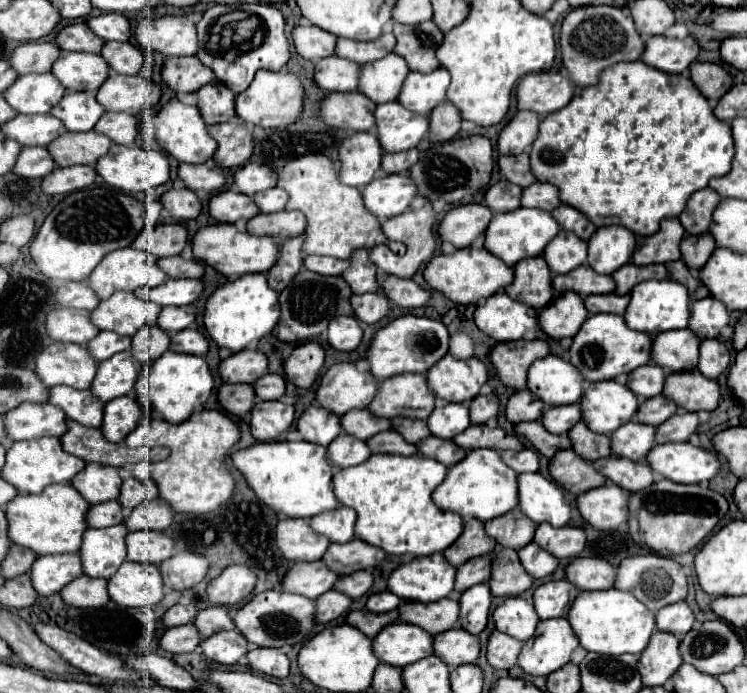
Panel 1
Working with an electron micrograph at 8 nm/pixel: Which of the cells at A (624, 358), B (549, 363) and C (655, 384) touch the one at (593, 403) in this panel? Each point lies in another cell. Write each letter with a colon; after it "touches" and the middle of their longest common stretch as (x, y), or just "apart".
A: touches (601, 380)
B: touches (582, 393)
C: touches (633, 392)

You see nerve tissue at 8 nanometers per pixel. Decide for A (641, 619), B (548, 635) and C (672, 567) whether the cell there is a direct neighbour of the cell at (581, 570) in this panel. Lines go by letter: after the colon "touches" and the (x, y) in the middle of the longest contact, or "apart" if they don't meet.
A: touches (596, 590)
B: apart
C: touches (615, 577)

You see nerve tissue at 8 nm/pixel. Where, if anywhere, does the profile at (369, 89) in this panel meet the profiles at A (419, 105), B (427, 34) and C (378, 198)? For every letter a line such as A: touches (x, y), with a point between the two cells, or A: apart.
A: touches (402, 86)
B: touches (403, 59)
C: apart

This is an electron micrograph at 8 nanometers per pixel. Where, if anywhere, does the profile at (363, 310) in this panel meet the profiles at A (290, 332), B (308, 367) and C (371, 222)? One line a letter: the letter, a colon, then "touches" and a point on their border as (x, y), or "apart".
A: touches (351, 305)
B: apart
C: apart

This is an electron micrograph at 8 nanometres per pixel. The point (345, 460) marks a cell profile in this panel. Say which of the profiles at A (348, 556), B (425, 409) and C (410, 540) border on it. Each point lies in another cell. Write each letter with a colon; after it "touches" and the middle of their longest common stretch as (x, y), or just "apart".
A: apart
B: apart
C: touches (357, 464)

